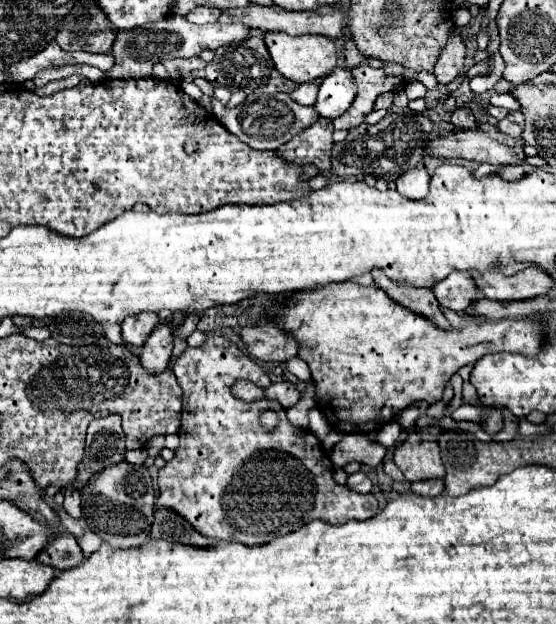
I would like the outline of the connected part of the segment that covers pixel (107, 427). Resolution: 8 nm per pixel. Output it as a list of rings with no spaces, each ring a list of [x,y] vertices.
[[[112,413],[112,415],[106,415],[102,419],[94,419],[92,427],[88,425],[86,455],[80,463],[78,481],[74,481],[72,487],[82,489],[86,479],[90,479],[104,465],[120,463],[124,459],[126,435],[124,435],[120,423],[122,423],[120,415]]]

